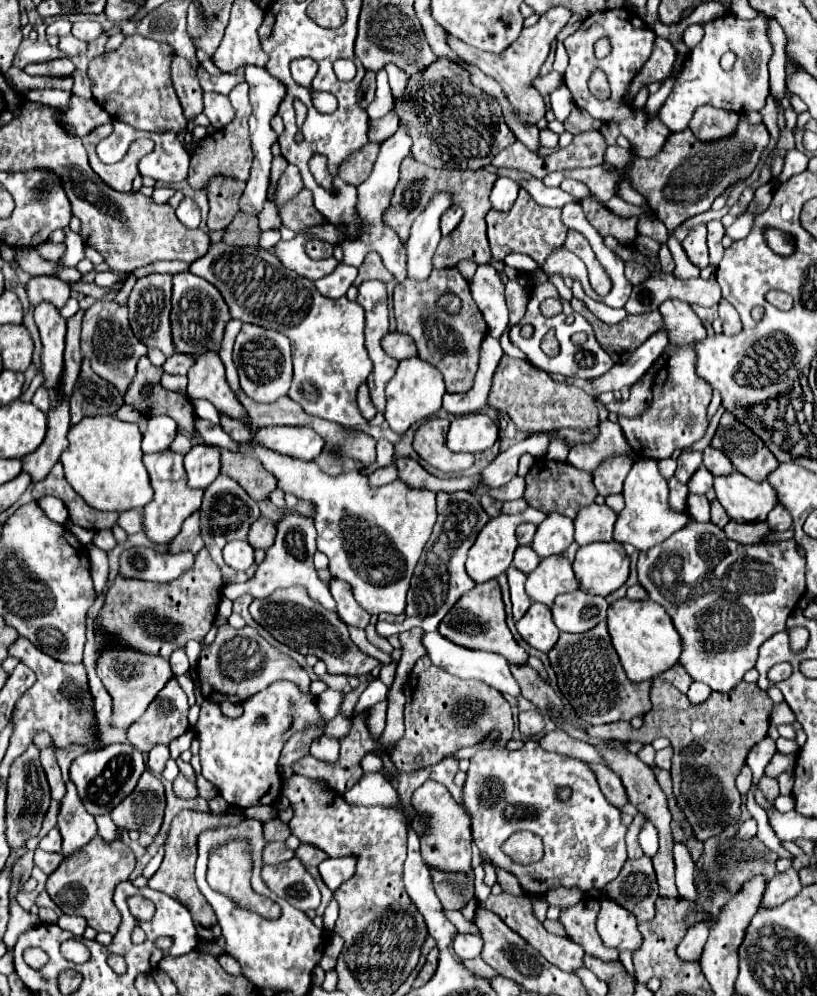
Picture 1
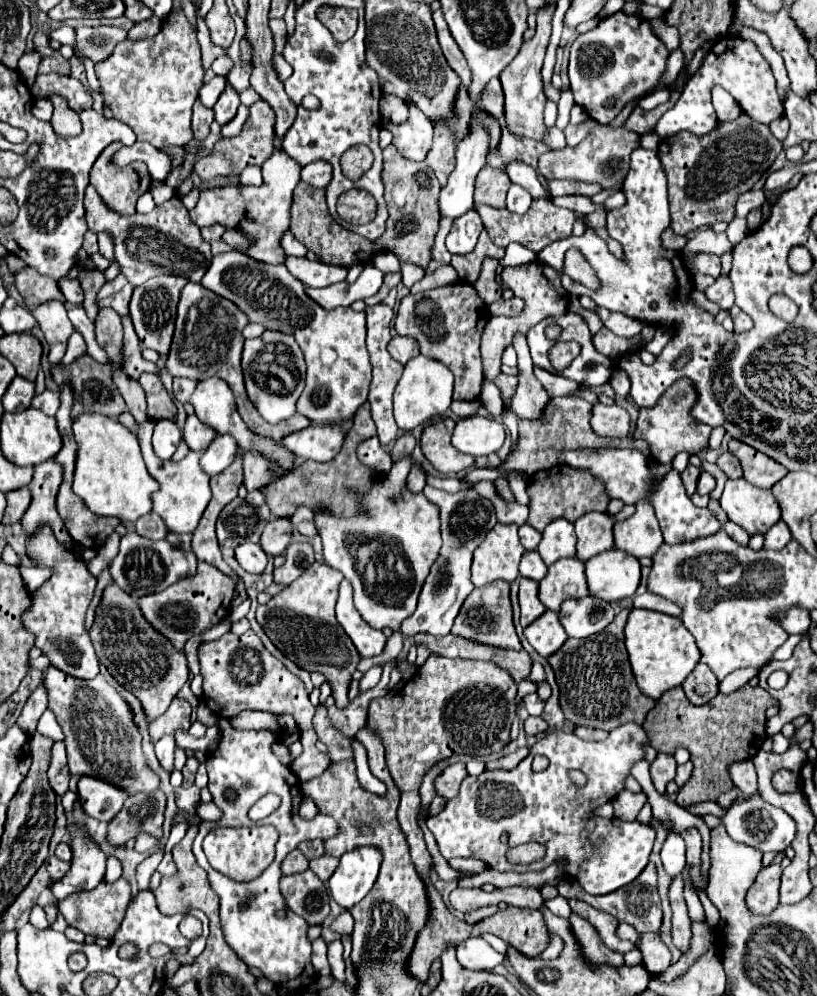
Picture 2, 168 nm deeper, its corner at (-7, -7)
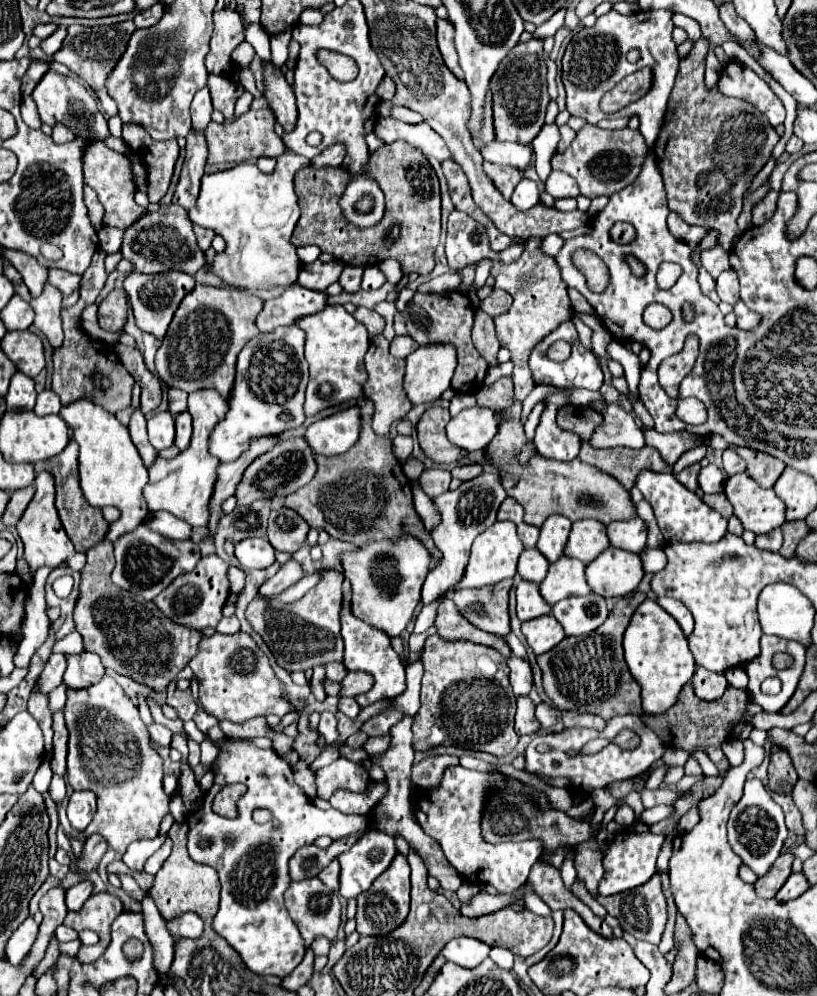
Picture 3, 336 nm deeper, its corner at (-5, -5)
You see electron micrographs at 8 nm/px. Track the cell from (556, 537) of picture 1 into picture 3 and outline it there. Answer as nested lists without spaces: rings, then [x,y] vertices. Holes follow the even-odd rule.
[[[549,516],[545,520],[545,524],[541,526],[541,536],[537,542],[539,552],[549,560],[557,560],[559,556],[563,556],[567,538],[571,532],[571,520],[565,516]]]

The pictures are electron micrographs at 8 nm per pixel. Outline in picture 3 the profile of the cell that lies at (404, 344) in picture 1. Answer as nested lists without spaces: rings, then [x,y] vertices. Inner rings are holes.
[[[395,336],[391,340],[391,354],[395,358],[407,358],[411,352],[415,352],[419,344],[411,336]]]

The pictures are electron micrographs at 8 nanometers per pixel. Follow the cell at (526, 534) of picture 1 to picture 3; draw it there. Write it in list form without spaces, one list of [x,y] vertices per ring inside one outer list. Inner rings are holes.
[[[521,522],[517,526],[517,532],[519,532],[519,538],[521,538],[521,542],[523,542],[525,548],[535,548],[537,538],[539,538],[539,528],[537,526],[531,526],[531,524]]]

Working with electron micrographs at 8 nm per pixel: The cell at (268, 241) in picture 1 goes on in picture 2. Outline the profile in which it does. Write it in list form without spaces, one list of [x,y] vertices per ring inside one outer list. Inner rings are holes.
[[[237,230],[225,232],[225,234],[223,234],[223,242],[229,244],[231,248],[239,248],[239,250],[245,250],[245,248],[249,246],[249,240],[247,240],[241,232],[237,232]]]

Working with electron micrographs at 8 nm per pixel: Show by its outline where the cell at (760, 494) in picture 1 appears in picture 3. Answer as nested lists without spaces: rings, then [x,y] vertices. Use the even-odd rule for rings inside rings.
[[[745,472],[729,476],[725,496],[745,530],[765,534],[785,522],[785,504],[773,490],[763,490]]]

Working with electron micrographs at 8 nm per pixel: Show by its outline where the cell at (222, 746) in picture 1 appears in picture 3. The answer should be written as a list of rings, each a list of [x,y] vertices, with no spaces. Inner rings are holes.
[[[225,740],[211,770],[215,774],[213,786],[205,796],[203,806],[187,818],[191,826],[187,848],[195,862],[215,868],[221,878],[221,906],[215,914],[213,930],[241,954],[251,972],[285,978],[297,968],[305,954],[303,938],[283,906],[283,892],[291,882],[287,870],[289,858],[319,836],[341,840],[357,830],[361,832],[369,822],[365,816],[343,814],[335,808],[329,808],[327,812],[319,810],[309,802],[305,792],[295,786],[291,766],[275,750],[261,750],[249,740]],[[229,782],[241,782],[247,786],[247,792],[239,800],[237,820],[221,818],[211,810],[213,796]],[[257,808],[267,808],[273,814],[273,820],[279,822],[279,828],[273,828],[273,820],[265,822],[261,828],[253,826],[253,810]],[[253,828],[261,834],[255,836],[251,832]],[[225,834],[237,836],[237,844],[233,844],[233,848],[223,842]],[[203,840],[209,842],[209,846],[201,846]]]

